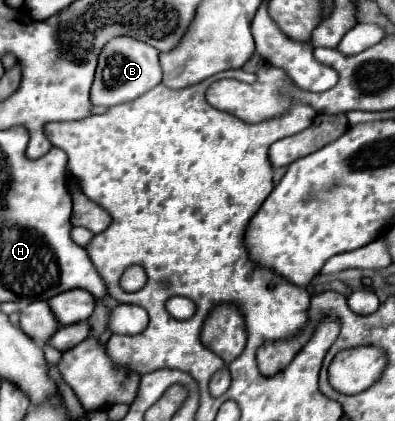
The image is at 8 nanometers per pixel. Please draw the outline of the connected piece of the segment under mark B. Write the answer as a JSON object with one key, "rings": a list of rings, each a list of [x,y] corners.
{"rings":[[[116,36],[112,38],[98,56],[98,68],[96,68],[96,80],[92,84],[92,104],[100,106],[112,106],[112,104],[124,104],[132,102],[138,96],[152,90],[162,80],[162,70],[158,62],[158,50],[150,44],[136,40],[132,36]]]}

